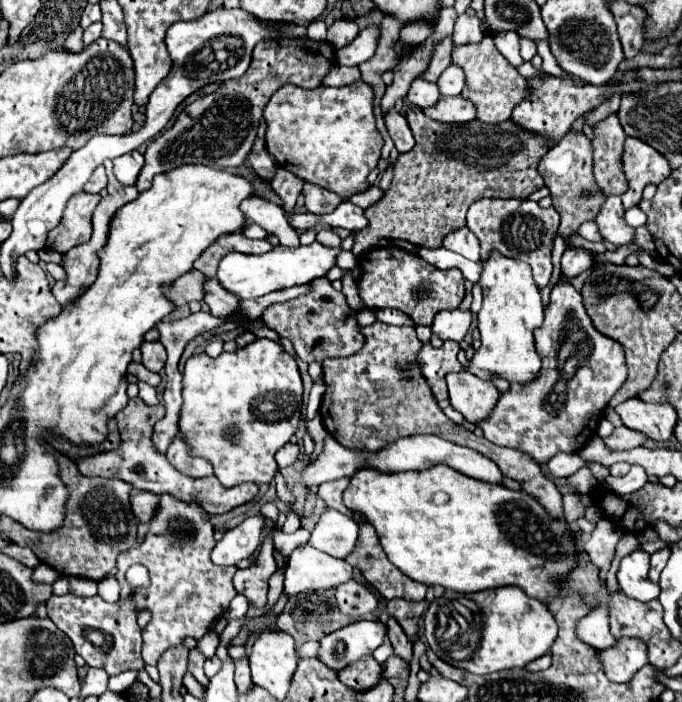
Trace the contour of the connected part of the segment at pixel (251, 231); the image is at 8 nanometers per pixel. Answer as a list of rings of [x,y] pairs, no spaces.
[[[250,223],[250,225],[246,225],[246,229],[242,231],[248,239],[266,239],[270,233],[266,231],[266,229],[262,229],[260,225],[256,225],[256,223]]]

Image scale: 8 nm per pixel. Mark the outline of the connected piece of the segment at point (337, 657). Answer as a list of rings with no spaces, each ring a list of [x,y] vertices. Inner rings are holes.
[[[358,621],[342,627],[338,633],[330,633],[320,641],[318,659],[332,671],[342,671],[354,661],[372,655],[382,645],[386,629],[380,621]]]

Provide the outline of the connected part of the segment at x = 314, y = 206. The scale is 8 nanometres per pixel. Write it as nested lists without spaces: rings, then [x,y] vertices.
[[[304,183],[304,197],[306,197],[306,209],[314,215],[326,215],[326,213],[332,213],[332,209],[336,209],[342,199],[338,199],[336,193],[330,193],[318,185],[310,185],[310,183]]]

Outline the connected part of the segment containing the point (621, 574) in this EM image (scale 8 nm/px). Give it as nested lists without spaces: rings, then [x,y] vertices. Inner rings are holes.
[[[638,549],[620,561],[616,573],[620,589],[628,597],[642,603],[648,603],[660,595],[660,585],[648,581],[648,569],[650,569],[650,555]]]

